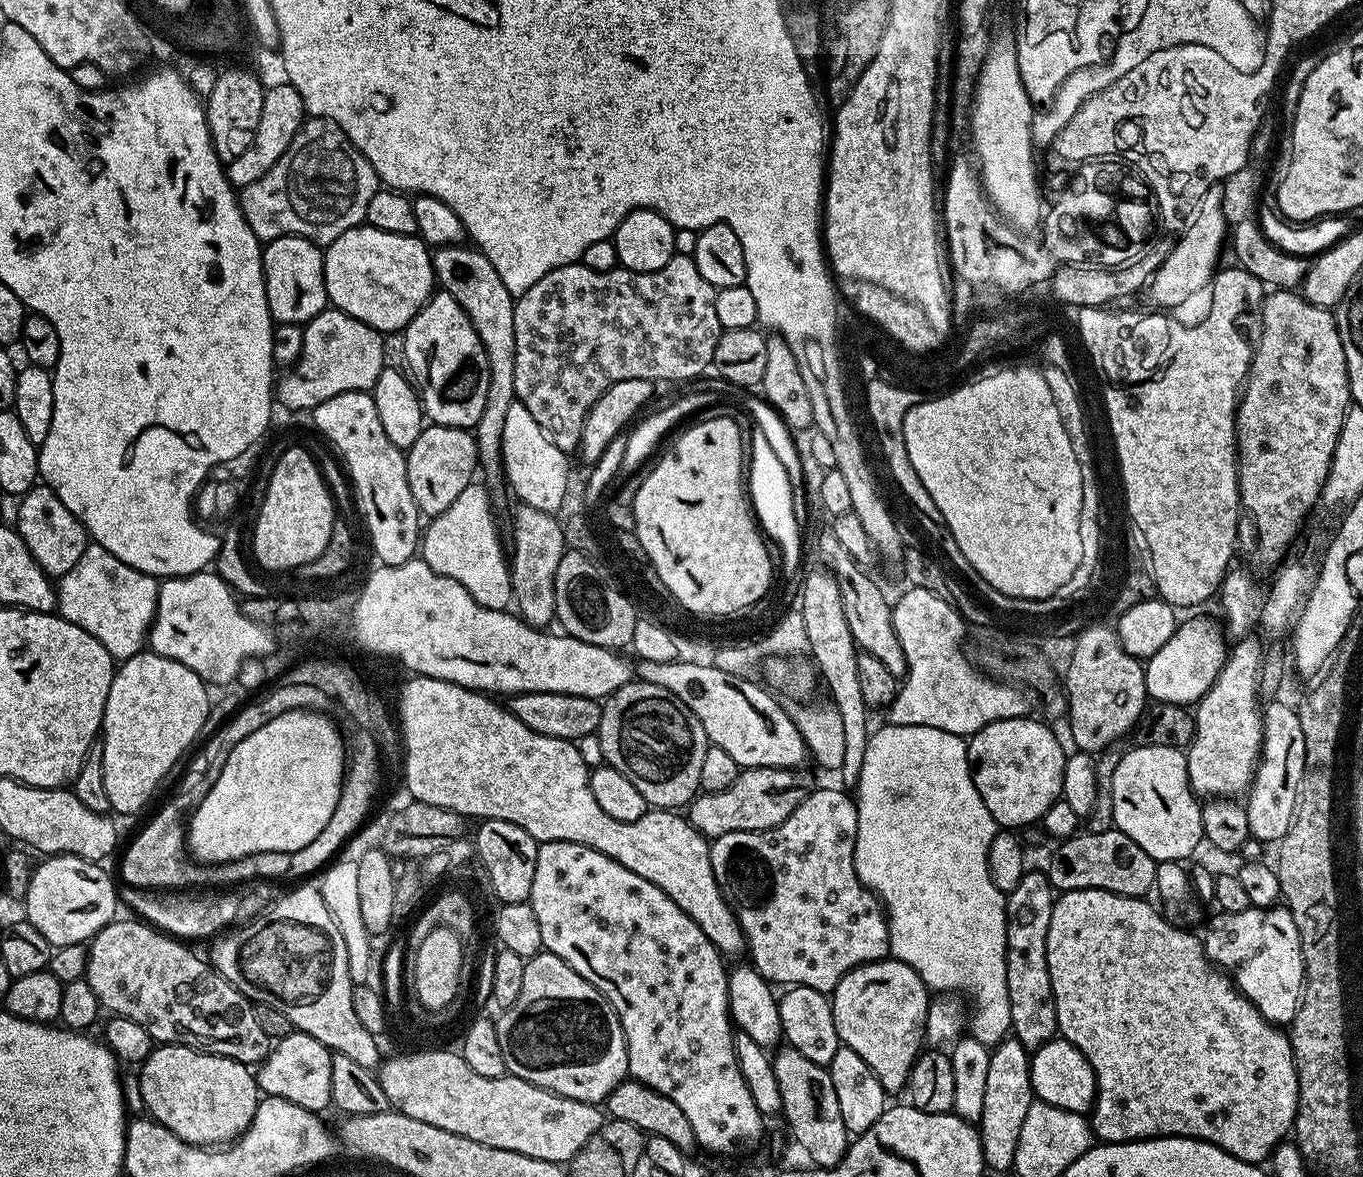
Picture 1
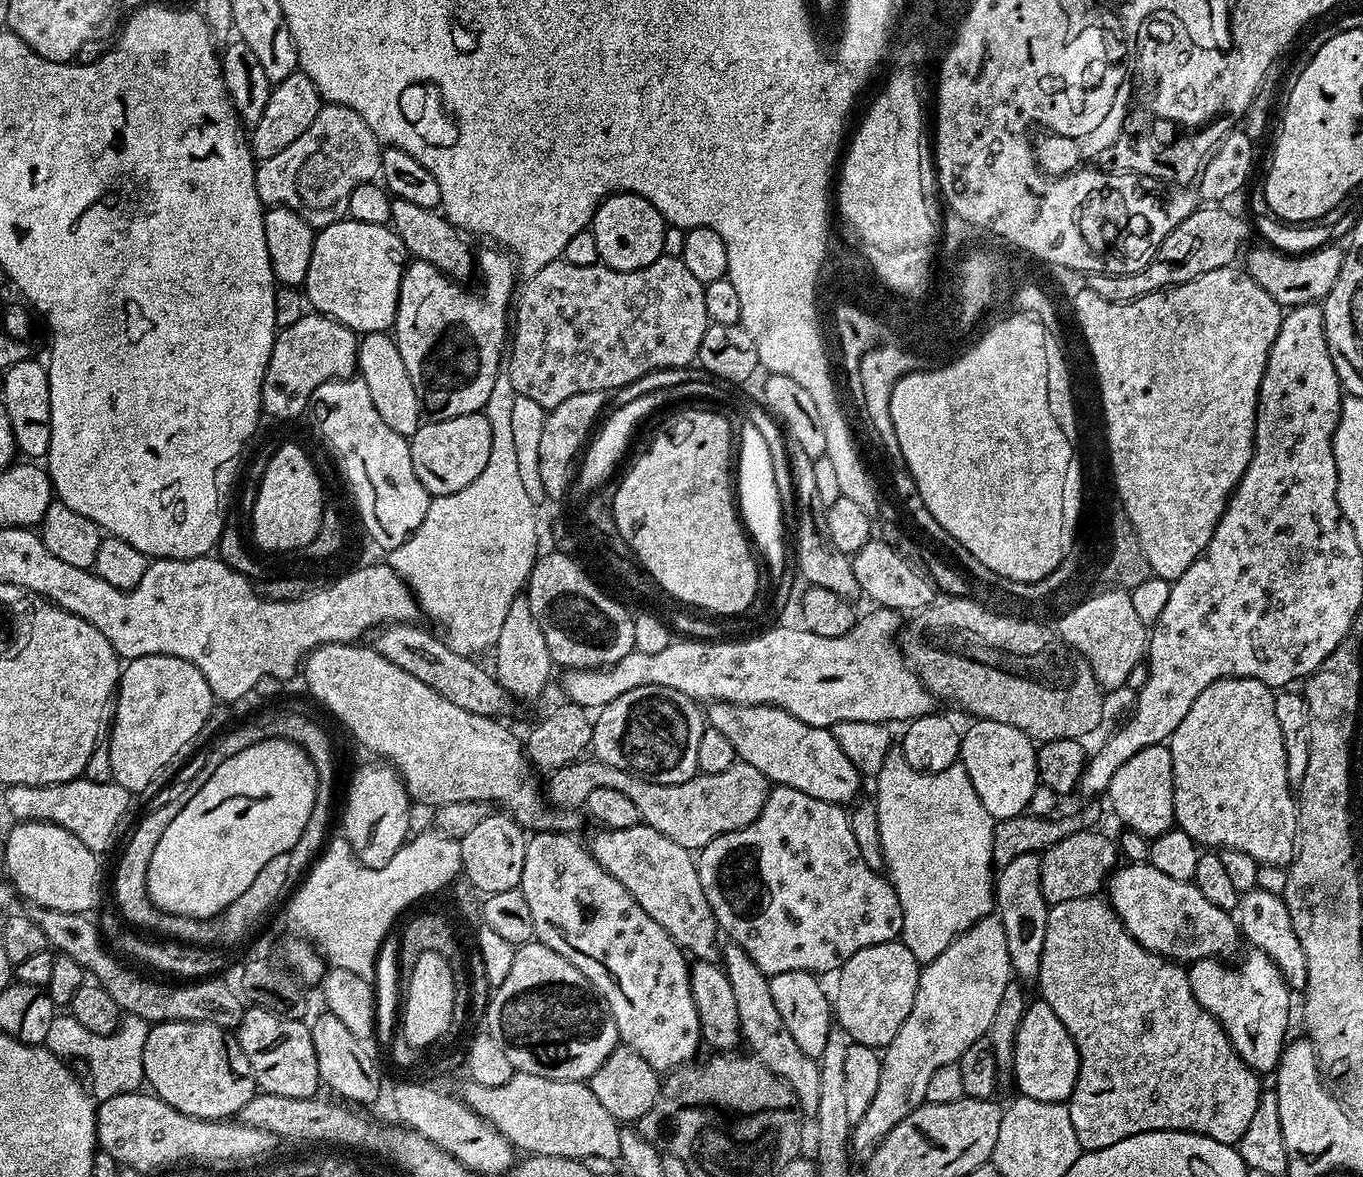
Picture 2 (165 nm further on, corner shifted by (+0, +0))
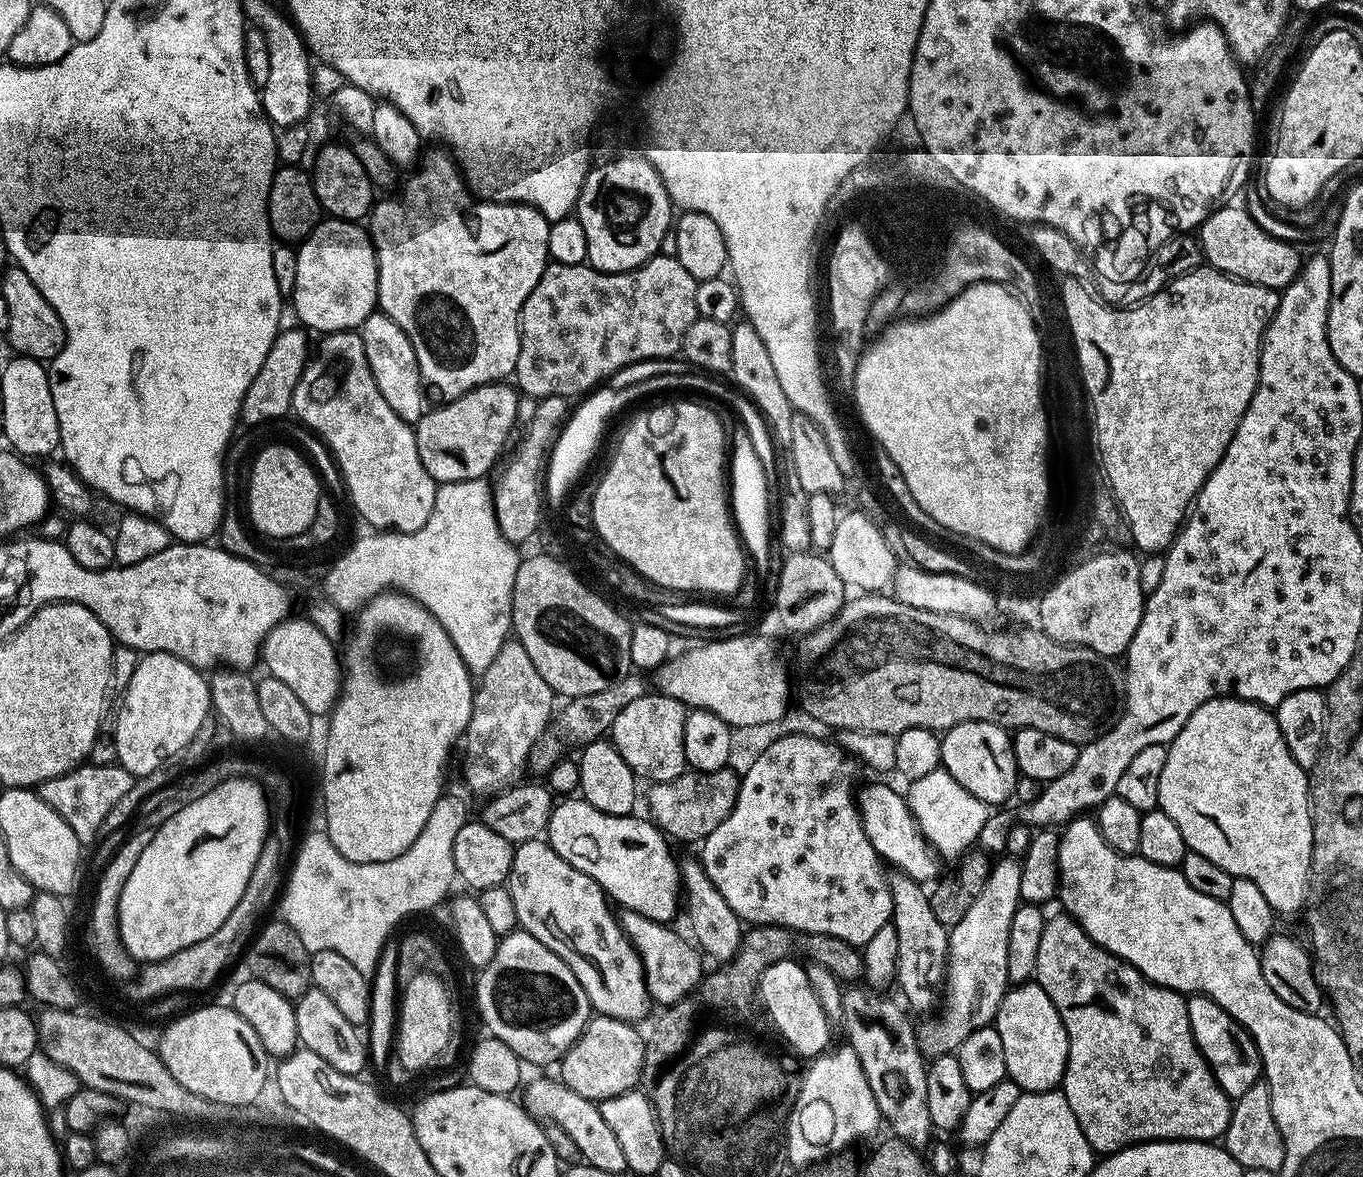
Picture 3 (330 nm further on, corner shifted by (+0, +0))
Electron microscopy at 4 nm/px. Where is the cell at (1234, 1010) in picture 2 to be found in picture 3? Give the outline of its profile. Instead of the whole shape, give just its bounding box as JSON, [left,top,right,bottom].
[1187,994,1262,1102]

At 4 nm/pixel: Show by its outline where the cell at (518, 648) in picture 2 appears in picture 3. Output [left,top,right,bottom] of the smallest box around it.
[462,638,554,794]

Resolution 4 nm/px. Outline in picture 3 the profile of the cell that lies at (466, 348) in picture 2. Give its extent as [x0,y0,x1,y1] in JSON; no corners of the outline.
[370,151,550,398]

